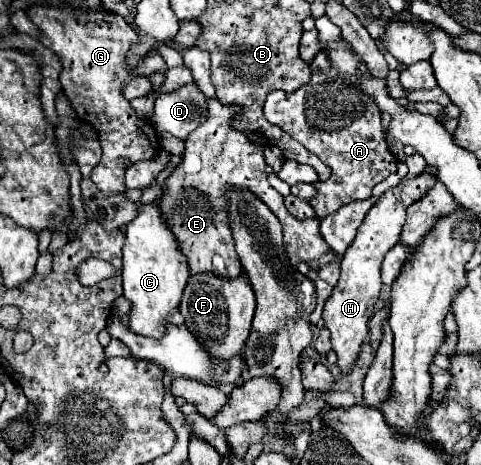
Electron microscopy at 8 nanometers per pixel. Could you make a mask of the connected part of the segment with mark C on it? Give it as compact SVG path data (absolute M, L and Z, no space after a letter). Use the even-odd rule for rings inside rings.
M158 201L144 205L138 203L138 215L126 225L126 243L122 247L122 287L124 287L124 297L132 303L132 313L130 313L130 327L132 331L140 333L140 335L148 335L148 337L160 337L164 333L166 327L166 317L170 313L174 313L180 305L182 299L182 291L186 287L188 281L188 263L186 257L180 251L180 245L174 237L174 233L170 231L170 227L164 221L164 215L158 207Z

